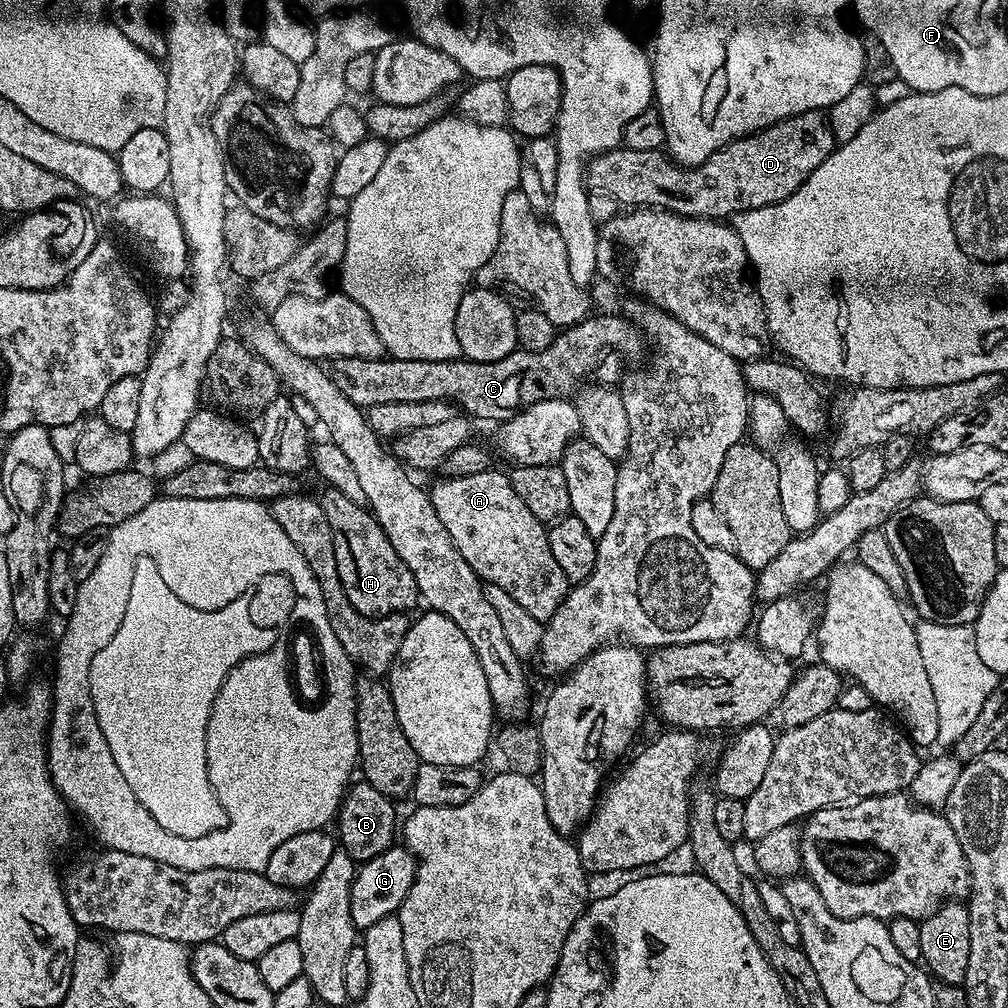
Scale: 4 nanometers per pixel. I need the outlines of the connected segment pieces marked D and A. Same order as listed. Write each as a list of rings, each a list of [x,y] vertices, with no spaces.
[[[823,111],[803,112],[749,136],[739,136],[723,144],[701,164],[691,166],[676,163],[660,150],[617,146],[588,161],[586,183],[591,190],[614,194],[622,206],[655,206],[710,220],[732,218],[751,208],[777,204],[794,194],[822,166],[837,143],[829,117]]]
[[[496,471],[438,479],[430,488],[432,505],[458,554],[466,558],[481,581],[506,590],[526,614],[534,614],[536,620],[546,622],[566,598],[570,582],[562,574],[562,566],[558,566],[554,554],[550,554],[545,521],[530,514],[530,506],[518,498],[511,479]]]

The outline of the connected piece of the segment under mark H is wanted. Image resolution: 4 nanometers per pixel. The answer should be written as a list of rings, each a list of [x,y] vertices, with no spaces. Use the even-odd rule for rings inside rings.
[[[331,486],[323,489],[324,496],[319,497],[322,510],[326,513],[326,522],[330,522],[330,535],[334,537],[334,559],[338,561],[338,578],[342,578],[342,590],[346,590],[346,598],[350,598],[350,606],[367,616],[388,616],[392,612],[407,613],[408,608],[418,604],[418,593],[414,574],[410,574],[410,566],[398,558],[398,550],[390,546],[390,538],[382,530],[382,526],[365,505],[354,502],[342,494],[342,490]]]

